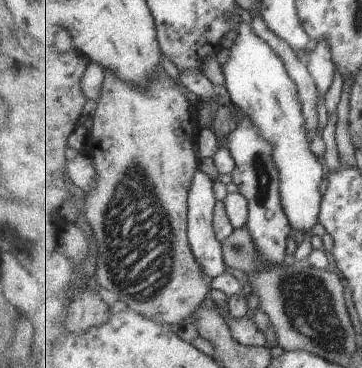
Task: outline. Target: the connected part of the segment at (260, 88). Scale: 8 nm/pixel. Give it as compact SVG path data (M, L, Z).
M239 19L233 37L236 44L232 47L231 60L226 64L226 88L228 89L234 104L238 105L253 124L259 127L263 138L267 139L273 147L273 156L278 164L282 176L282 195L286 205L287 214L294 230L301 232L318 233L321 229L320 216L325 193L322 193L322 179L327 177L328 170L324 163L312 151L312 143L308 137L308 117L304 115L304 107L300 101L298 83L290 77L288 67L284 65L282 57L268 45L262 37L254 33L252 25L248 25Z

